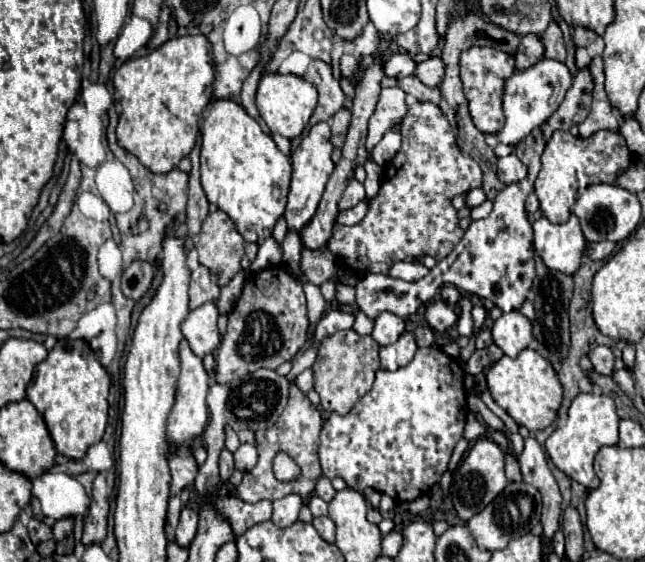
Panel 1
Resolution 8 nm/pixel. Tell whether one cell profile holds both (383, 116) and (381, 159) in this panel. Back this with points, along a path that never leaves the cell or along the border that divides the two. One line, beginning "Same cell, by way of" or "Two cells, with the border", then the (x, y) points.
Two cells, with the border (369, 152), (372, 152), (372, 149), (374, 149), (374, 147), (382, 140), (382, 137), (384, 137), (384, 135), (388, 131), (399, 131)

